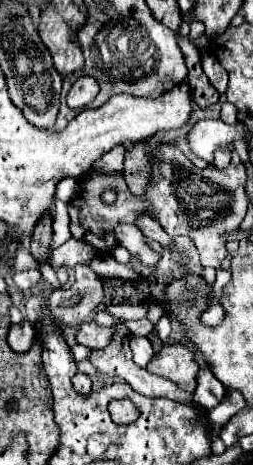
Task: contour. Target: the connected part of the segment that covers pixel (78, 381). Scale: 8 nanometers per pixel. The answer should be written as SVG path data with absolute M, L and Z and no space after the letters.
M77 372L77 374L73 376L73 386L75 386L75 390L77 390L77 392L87 394L87 392L91 392L91 378L89 378L87 374Z

